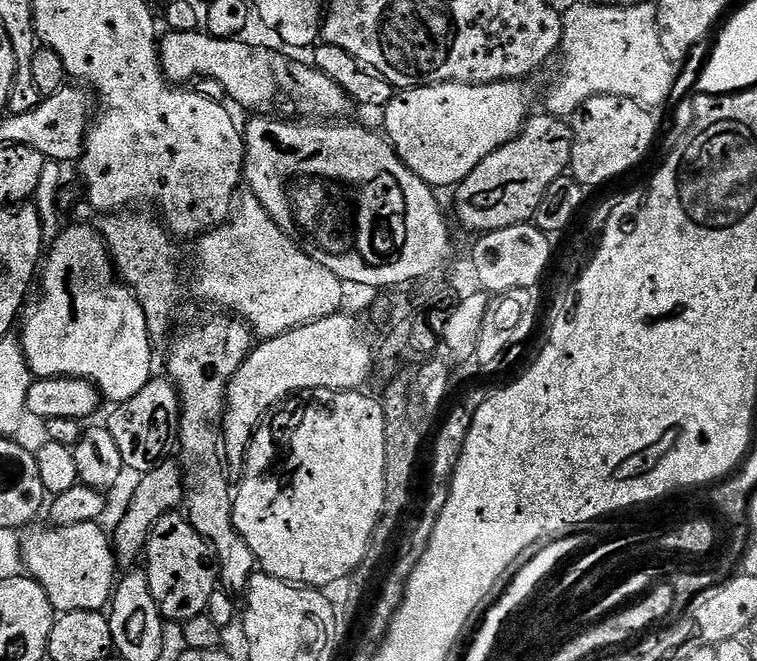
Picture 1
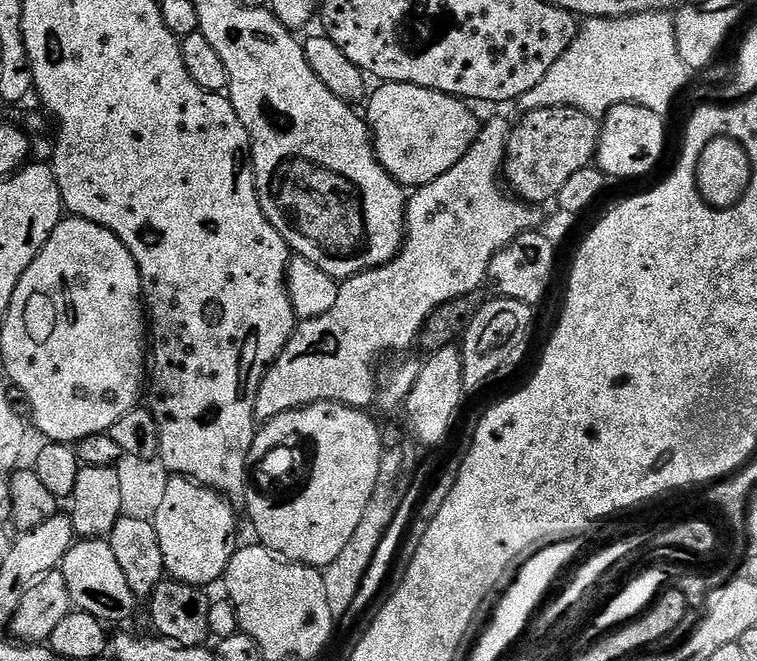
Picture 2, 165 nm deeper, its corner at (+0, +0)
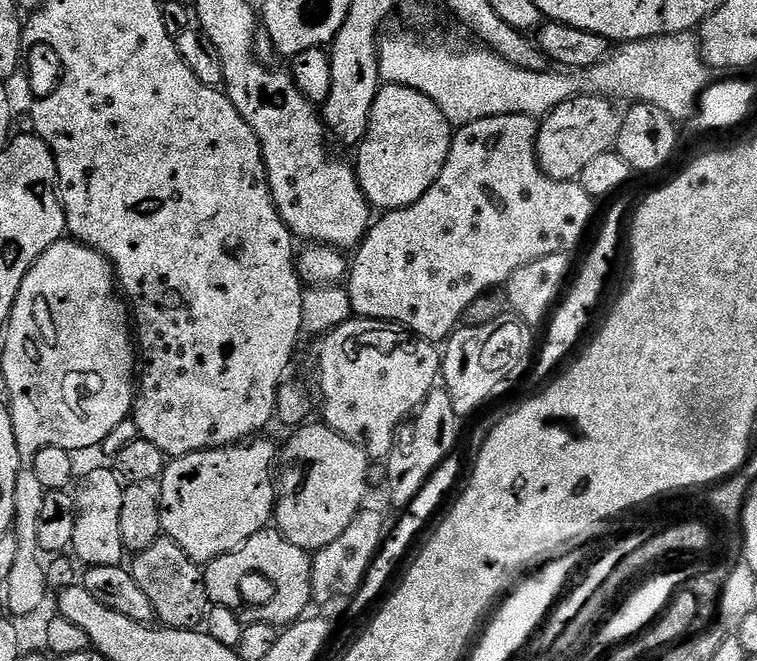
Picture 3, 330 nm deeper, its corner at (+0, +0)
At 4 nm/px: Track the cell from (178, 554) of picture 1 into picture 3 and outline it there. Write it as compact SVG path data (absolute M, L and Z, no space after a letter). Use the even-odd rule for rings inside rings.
M264 438L229 444L227 448L207 448L205 452L191 452L167 461L164 474L158 481L160 501L160 531L173 540L191 560L207 566L222 554L237 552L254 534L273 523L278 487L272 481L272 459L277 459L278 448Z

